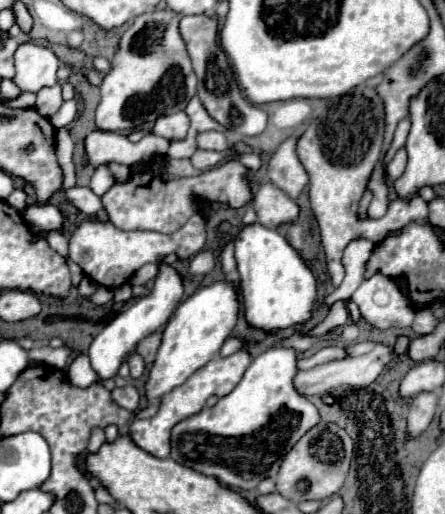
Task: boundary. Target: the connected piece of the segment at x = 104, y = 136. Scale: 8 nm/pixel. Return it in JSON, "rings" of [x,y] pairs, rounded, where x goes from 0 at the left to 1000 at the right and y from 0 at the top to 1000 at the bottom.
{"rings":[[[211,255],[193,267],[193,298],[216,325],[247,313],[297,321],[306,313],[333,313],[346,302],[373,302],[378,274],[369,267],[351,267],[346,259],[337,259],[319,274],[292,278],[274,259]]]}

